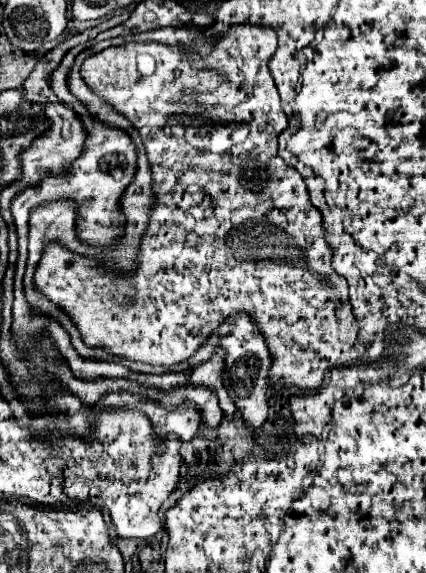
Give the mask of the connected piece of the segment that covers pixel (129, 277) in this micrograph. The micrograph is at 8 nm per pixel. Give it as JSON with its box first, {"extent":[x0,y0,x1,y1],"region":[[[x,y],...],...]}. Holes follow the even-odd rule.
{"extent":[34,24,366,392],"region":[[[242,24],[242,26],[234,26],[226,36],[222,36],[214,44],[214,50],[216,52],[224,52],[224,56],[210,58],[210,64],[208,64],[210,68],[204,68],[204,64],[200,64],[200,56],[196,56],[196,54],[182,52],[178,46],[164,46],[164,44],[150,42],[150,40],[148,42],[126,42],[122,46],[112,46],[112,48],[106,48],[106,50],[102,50],[98,54],[88,56],[82,62],[80,76],[86,82],[86,86],[96,96],[100,96],[102,100],[106,100],[114,110],[118,110],[124,118],[128,118],[128,122],[140,132],[140,138],[142,138],[142,142],[146,146],[146,156],[148,156],[148,162],[150,162],[150,170],[152,170],[152,192],[154,192],[154,202],[150,204],[150,222],[148,222],[148,226],[146,226],[146,230],[142,234],[140,250],[138,250],[138,256],[136,256],[136,268],[134,270],[114,270],[114,268],[108,268],[108,266],[100,266],[92,258],[86,258],[86,256],[80,256],[76,252],[70,252],[58,240],[50,240],[46,244],[44,252],[42,252],[42,258],[40,258],[38,268],[34,272],[34,286],[36,286],[36,290],[42,296],[46,296],[64,314],[70,316],[70,320],[80,330],[82,342],[86,346],[90,346],[90,348],[104,348],[112,356],[120,356],[120,358],[132,360],[132,362],[146,362],[146,364],[152,364],[152,366],[174,366],[174,364],[186,362],[190,356],[194,356],[196,350],[206,344],[206,340],[210,338],[210,334],[220,324],[226,322],[226,318],[232,318],[232,316],[236,316],[239,312],[245,311],[252,318],[252,322],[258,326],[260,334],[264,336],[264,340],[268,344],[268,350],[270,350],[270,356],[272,356],[272,368],[268,370],[268,382],[274,384],[276,388],[278,386],[286,386],[286,388],[298,388],[298,390],[304,390],[304,392],[306,390],[316,390],[320,386],[322,378],[325,378],[326,373],[331,368],[342,366],[343,364],[351,364],[351,362],[363,356],[366,346],[358,342],[360,324],[358,324],[358,320],[352,314],[347,280],[337,274],[336,270],[332,268],[334,250],[332,250],[332,246],[328,245],[326,234],[322,232],[324,230],[322,228],[322,214],[312,206],[302,176],[296,170],[292,170],[292,167],[286,165],[284,160],[278,157],[278,152],[274,152],[274,150],[278,150],[278,136],[288,126],[288,120],[286,114],[282,111],[280,96],[278,90],[276,90],[274,78],[272,78],[270,68],[268,68],[268,62],[274,56],[276,48],[278,48],[278,38],[276,38],[276,32],[272,28]],[[212,68],[218,70],[218,72],[224,72],[224,84],[218,86],[218,90],[216,90],[216,104],[224,108],[224,116],[222,116],[222,110],[218,110],[218,106],[216,106],[216,120],[220,120],[220,122],[222,120],[224,122],[232,122],[231,124],[233,125],[230,125],[232,127],[232,141],[248,139],[248,148],[244,148],[244,150],[256,148],[256,144],[252,144],[252,140],[258,140],[260,148],[264,148],[262,152],[248,152],[248,172],[244,172],[242,168],[238,170],[242,148],[240,150],[232,150],[232,156],[228,156],[228,154],[196,156],[196,150],[190,144],[186,146],[186,142],[178,140],[178,136],[168,136],[168,128],[166,126],[168,126],[168,116],[172,116],[172,112],[206,114],[206,112],[196,112],[196,108],[192,108],[192,92],[200,92],[200,88],[216,88],[216,84],[220,84],[220,76],[216,76],[216,72],[212,72]],[[260,164],[267,164],[268,180],[260,180],[260,176],[256,176],[256,172],[260,172]],[[224,264],[230,264],[228,272],[224,272]]]}

